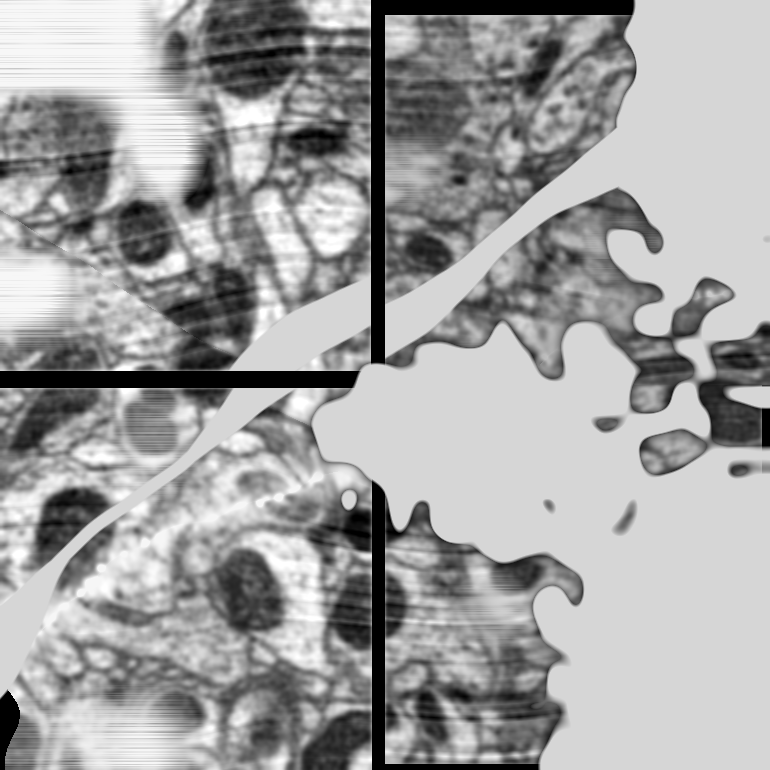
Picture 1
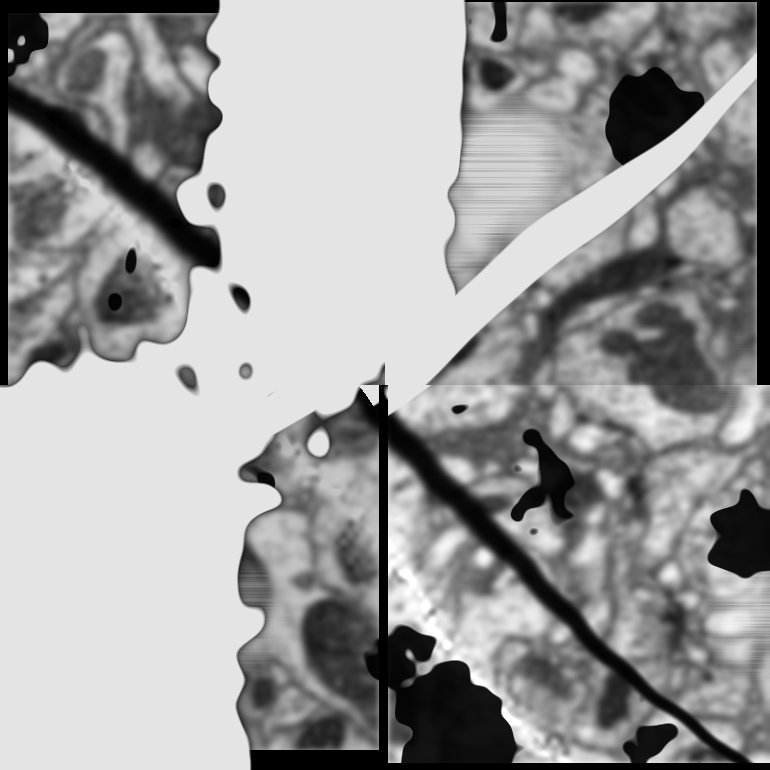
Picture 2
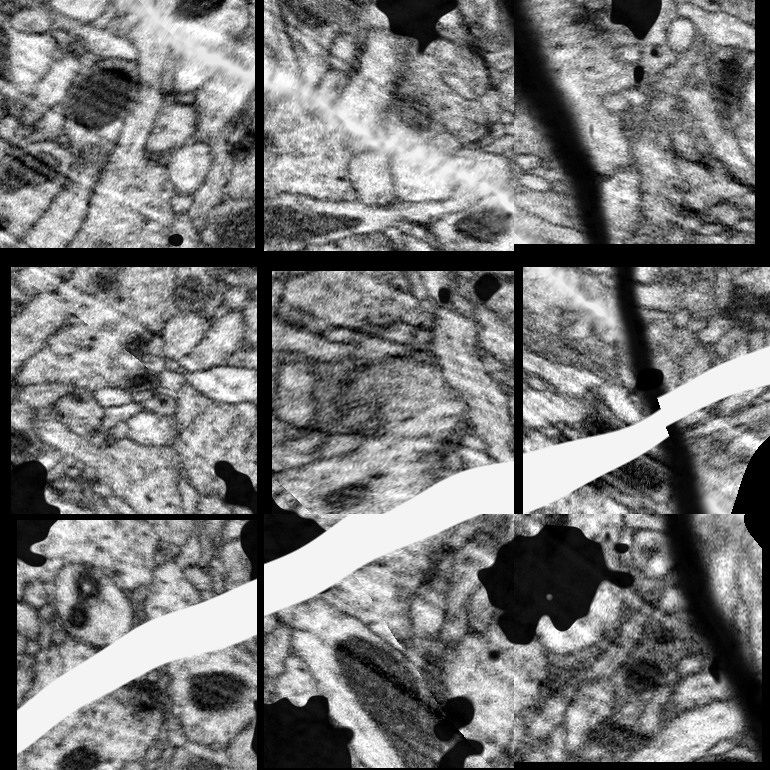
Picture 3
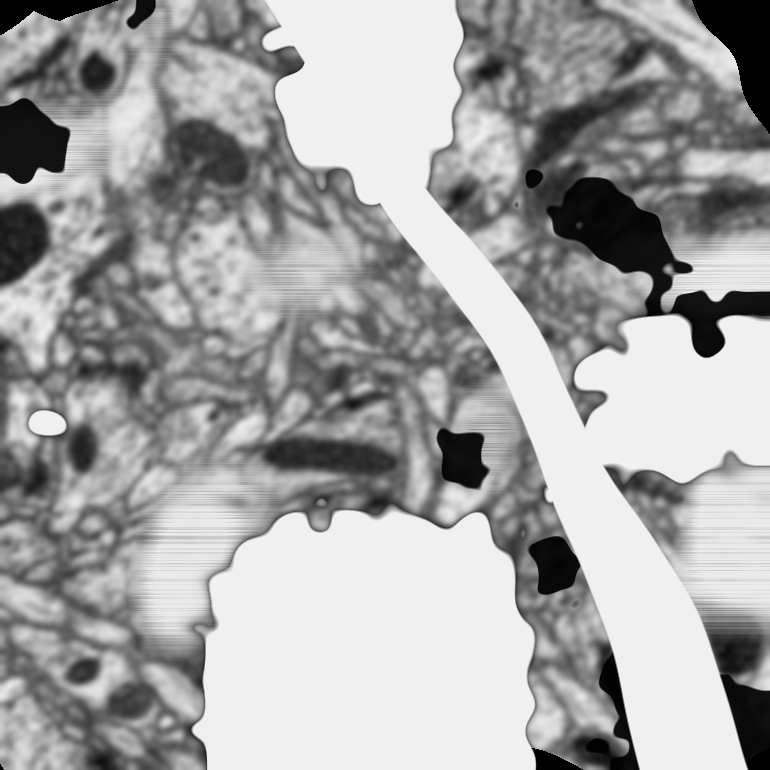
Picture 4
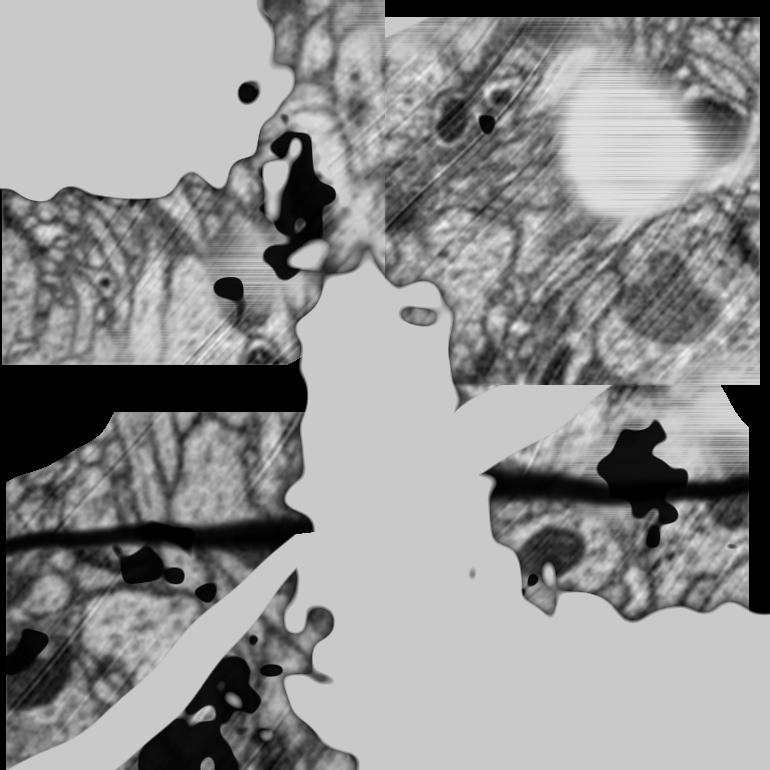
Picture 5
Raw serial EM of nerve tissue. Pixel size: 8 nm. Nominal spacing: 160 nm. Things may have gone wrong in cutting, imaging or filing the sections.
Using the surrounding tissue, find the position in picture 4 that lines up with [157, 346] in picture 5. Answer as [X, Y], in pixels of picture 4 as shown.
[552, 683]

